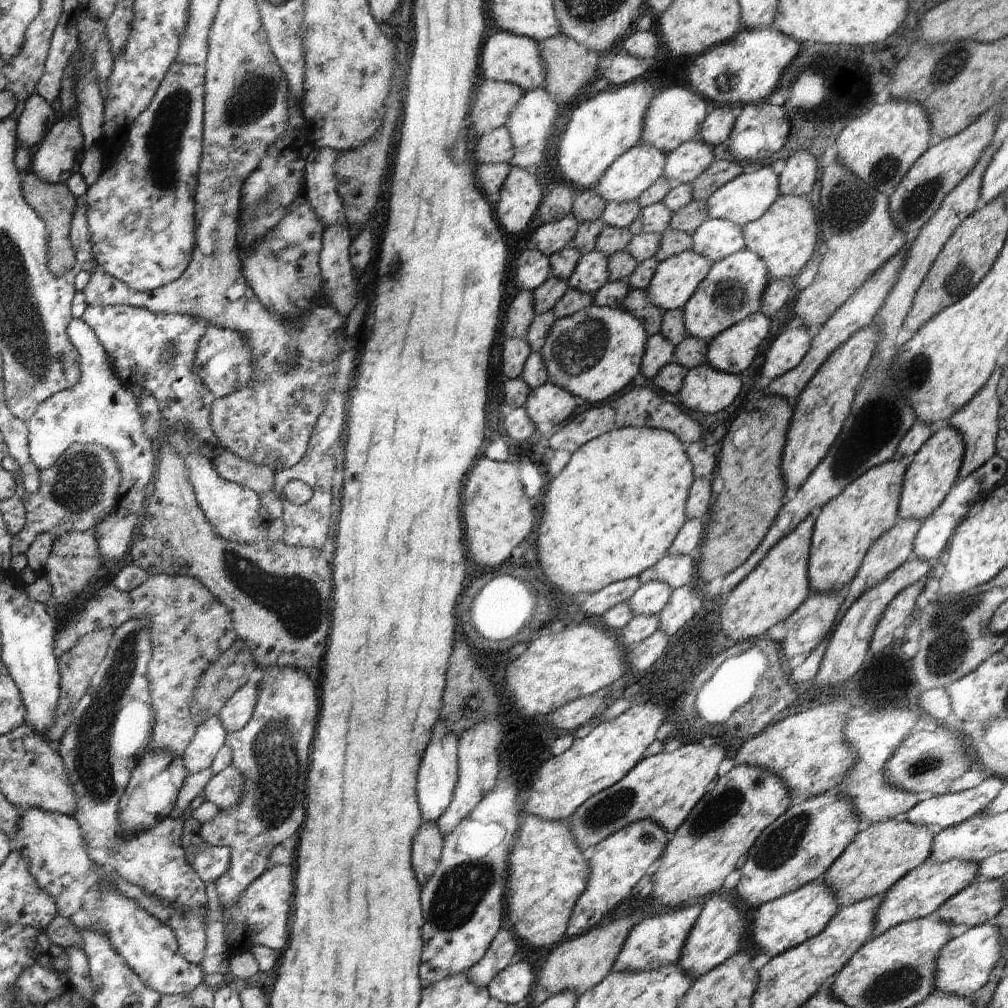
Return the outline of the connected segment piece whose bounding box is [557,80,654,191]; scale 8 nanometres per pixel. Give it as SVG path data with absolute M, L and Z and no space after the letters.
M642 80L621 87L609 88L579 102L572 109L558 144L558 164L562 178L583 189L598 184L606 169L625 152L639 144L642 117L651 101L652 88Z

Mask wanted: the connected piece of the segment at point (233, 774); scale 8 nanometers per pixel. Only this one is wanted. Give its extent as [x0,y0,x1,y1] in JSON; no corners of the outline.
[204,765,244,809]

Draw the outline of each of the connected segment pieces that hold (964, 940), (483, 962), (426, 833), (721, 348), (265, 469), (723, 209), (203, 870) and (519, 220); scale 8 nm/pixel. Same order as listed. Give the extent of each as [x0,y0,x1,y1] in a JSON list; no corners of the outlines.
[[934,925,1001,998],[465,928,516,988],[412,822,443,884],[708,313,772,374],[212,450,275,495],[706,166,780,227],[183,816,230,884],[492,167,542,234]]

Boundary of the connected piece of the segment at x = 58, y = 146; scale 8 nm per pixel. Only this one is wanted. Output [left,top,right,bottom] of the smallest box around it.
[30,116,83,184]

